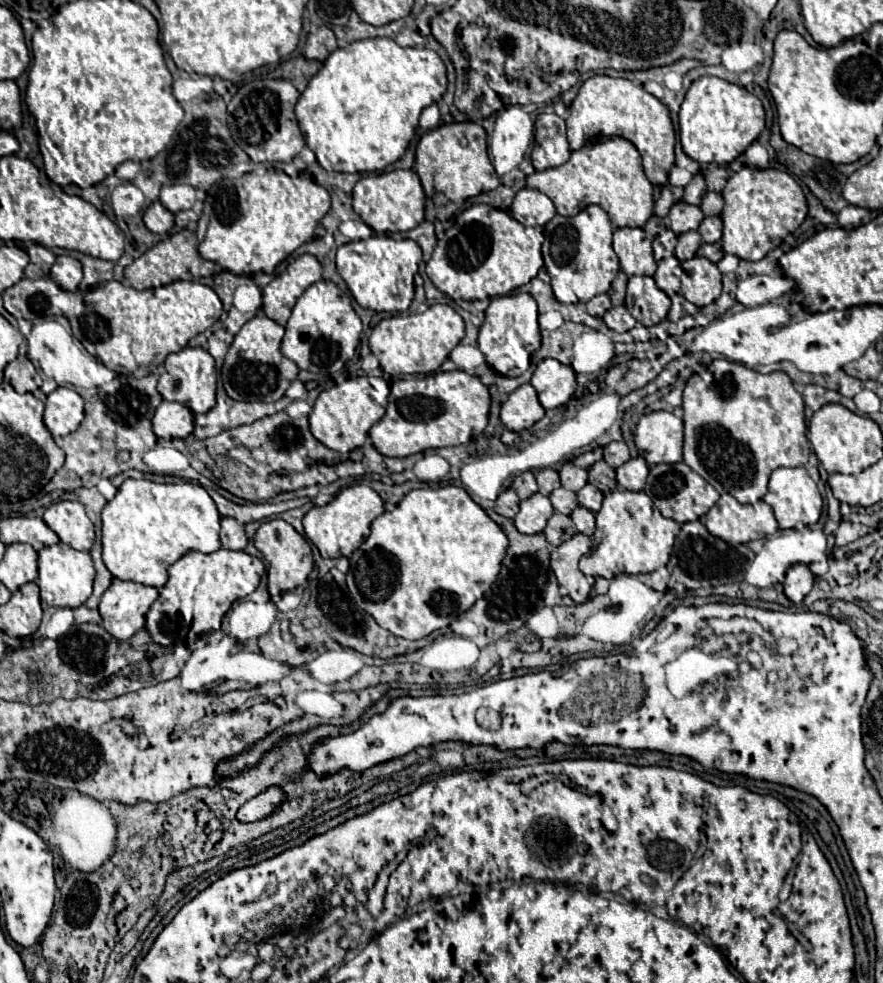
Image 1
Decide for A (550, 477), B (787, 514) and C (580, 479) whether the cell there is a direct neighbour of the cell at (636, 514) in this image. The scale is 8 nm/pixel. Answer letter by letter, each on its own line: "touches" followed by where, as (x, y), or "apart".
A: apart
B: apart
C: apart

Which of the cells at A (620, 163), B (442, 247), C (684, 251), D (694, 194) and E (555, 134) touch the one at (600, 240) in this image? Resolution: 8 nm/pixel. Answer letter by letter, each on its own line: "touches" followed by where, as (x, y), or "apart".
A: touches (584, 208)
B: touches (541, 247)
C: apart
D: apart
E: apart

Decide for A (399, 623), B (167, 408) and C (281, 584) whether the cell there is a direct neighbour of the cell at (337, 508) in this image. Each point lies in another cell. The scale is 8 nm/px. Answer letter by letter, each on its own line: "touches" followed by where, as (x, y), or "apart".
A: touches (369, 534)
B: apart
C: touches (307, 539)

